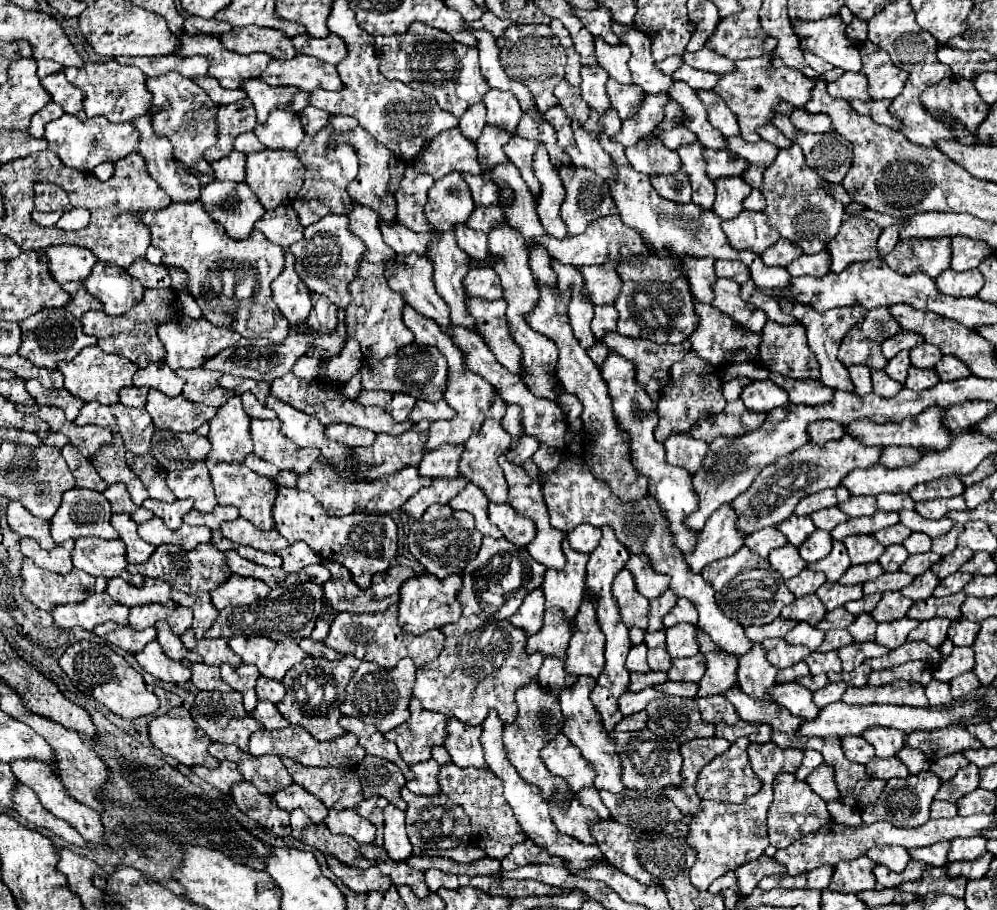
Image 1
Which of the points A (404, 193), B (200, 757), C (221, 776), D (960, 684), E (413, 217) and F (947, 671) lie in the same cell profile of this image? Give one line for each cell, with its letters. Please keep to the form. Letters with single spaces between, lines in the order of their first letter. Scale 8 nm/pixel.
A E
B
C
D
F

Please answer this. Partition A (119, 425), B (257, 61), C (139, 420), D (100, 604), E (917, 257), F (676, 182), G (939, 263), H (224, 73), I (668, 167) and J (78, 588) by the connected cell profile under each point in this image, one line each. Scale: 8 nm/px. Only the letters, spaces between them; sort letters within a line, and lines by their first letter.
A C
B H
D
E G
F
I
J

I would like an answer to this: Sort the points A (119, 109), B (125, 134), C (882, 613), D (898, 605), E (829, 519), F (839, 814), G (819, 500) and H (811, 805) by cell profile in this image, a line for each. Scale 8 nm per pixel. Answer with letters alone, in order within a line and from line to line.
A
B
C D
E
F
G
H

